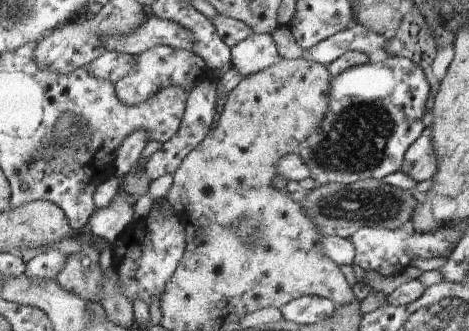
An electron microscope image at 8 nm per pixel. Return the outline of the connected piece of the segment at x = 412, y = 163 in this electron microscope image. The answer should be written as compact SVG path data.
M428 128L411 146L407 152L407 161L404 162L403 171L416 178L418 182L433 179L438 174L438 156L430 132L431 129Z

